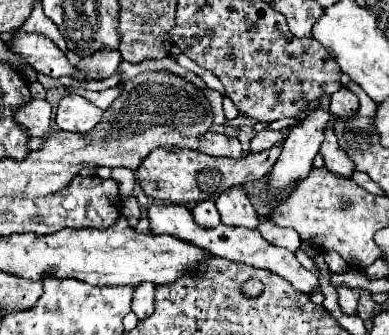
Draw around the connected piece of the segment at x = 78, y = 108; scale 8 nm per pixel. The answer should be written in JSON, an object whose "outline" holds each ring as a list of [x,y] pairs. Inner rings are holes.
{"outline":[[[69,94],[59,102],[55,124],[67,132],[89,132],[103,116],[103,110],[77,94]]]}

